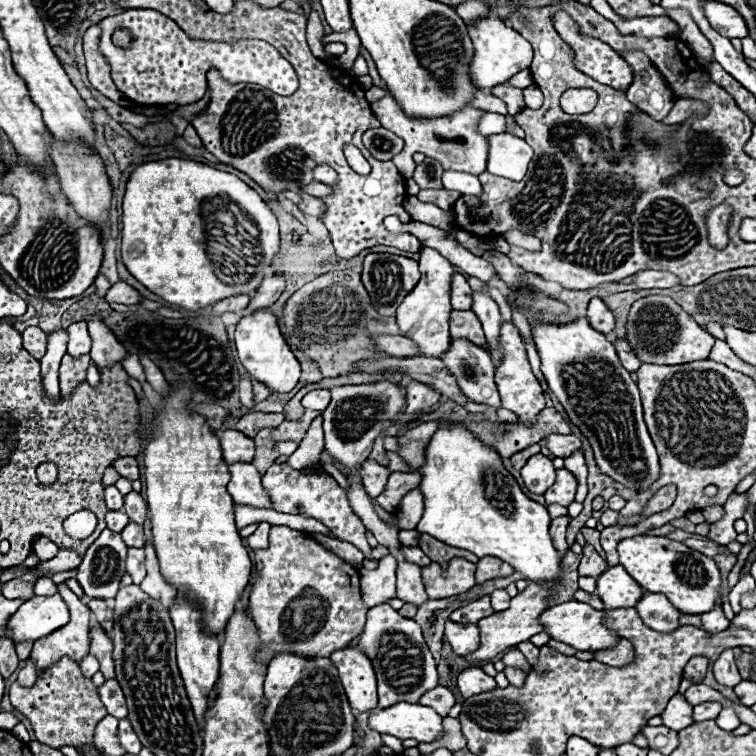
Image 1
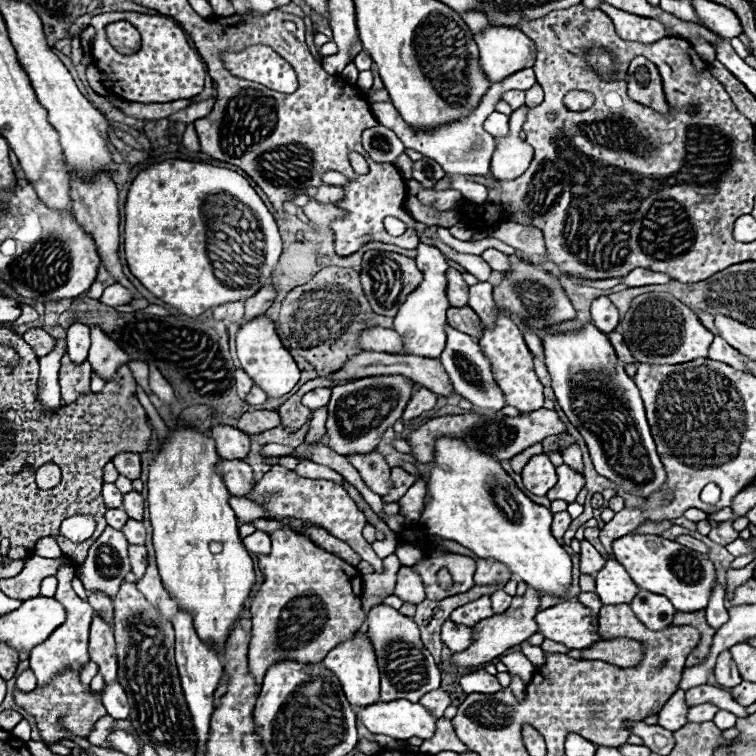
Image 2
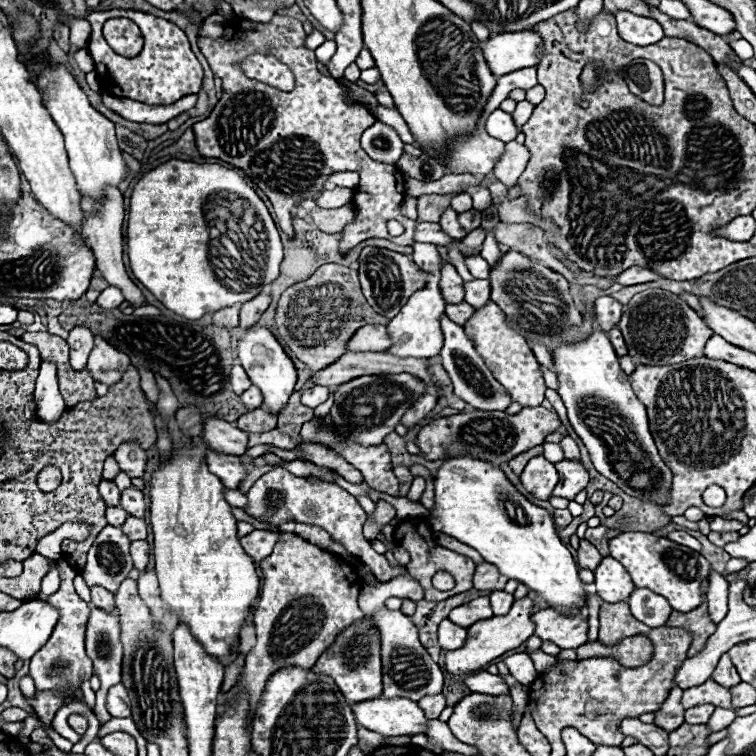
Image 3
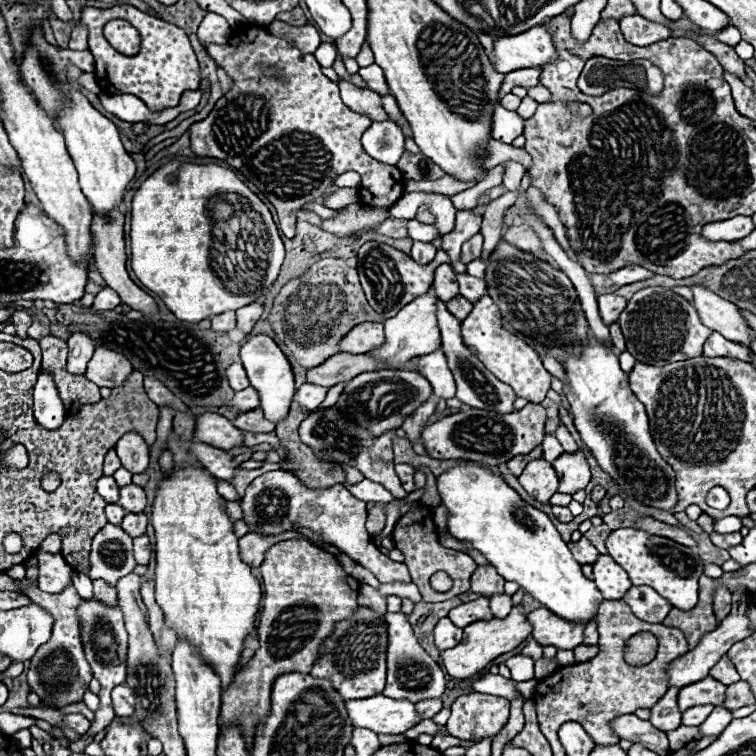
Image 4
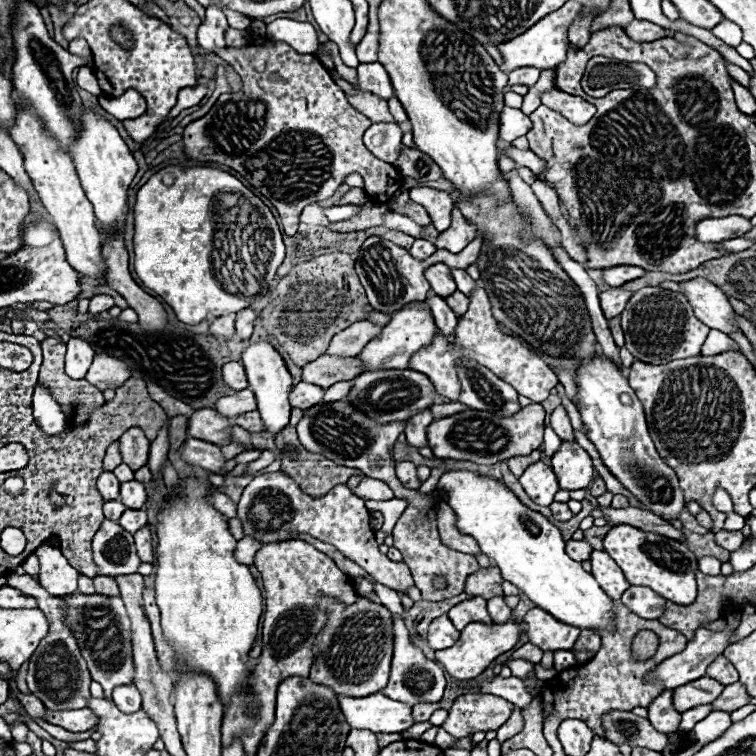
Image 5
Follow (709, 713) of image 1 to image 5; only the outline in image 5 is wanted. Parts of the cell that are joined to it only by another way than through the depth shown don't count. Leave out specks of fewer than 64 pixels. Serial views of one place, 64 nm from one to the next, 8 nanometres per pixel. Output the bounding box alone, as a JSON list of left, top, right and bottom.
[678,704,712,732]

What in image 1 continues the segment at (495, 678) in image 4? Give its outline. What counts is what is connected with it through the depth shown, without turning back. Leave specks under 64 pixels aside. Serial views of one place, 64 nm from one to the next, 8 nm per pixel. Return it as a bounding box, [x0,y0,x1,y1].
[458,668,498,698]

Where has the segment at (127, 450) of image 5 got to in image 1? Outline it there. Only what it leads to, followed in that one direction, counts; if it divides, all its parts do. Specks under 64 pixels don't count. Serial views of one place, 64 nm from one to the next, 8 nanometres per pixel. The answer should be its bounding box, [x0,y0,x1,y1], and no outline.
[112,456,140,480]

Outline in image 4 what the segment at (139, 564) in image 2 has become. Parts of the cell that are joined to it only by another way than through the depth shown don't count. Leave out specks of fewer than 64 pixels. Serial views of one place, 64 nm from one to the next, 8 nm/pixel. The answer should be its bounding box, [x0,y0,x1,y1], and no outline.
[134,534,152,566]

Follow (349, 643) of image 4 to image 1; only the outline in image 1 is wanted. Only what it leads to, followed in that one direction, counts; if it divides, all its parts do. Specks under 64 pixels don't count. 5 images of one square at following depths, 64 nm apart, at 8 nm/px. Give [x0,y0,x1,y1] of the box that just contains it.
[330,646,376,712]

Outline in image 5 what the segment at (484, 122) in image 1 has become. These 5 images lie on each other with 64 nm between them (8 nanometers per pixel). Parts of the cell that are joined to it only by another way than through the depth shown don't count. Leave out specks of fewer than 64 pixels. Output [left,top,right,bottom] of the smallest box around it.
[500,108,532,142]

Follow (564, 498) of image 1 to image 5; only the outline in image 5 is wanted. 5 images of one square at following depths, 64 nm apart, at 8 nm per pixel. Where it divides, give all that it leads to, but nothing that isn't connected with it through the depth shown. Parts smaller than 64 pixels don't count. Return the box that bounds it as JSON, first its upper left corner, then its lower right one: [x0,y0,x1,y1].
[552,440,594,490]

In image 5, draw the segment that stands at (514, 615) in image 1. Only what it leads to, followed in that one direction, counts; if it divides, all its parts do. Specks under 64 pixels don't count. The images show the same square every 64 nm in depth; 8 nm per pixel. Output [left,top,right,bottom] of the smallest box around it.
[436,620,522,680]

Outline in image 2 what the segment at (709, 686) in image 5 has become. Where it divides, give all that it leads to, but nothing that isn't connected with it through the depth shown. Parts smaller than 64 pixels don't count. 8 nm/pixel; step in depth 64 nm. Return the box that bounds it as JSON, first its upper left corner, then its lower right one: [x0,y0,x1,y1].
[686,684,748,718]

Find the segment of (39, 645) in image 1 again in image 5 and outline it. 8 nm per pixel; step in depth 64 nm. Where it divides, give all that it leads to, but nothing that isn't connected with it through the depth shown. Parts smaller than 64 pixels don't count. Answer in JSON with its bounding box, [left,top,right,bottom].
[8,574,90,712]

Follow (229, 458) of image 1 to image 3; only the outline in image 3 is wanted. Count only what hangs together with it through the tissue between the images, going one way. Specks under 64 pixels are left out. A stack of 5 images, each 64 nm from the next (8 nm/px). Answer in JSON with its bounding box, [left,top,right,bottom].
[202,418,248,456]

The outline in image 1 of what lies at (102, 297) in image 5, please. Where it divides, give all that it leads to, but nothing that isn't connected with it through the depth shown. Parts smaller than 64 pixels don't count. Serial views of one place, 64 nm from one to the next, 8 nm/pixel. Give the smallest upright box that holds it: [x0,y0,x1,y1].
[104,282,142,306]

